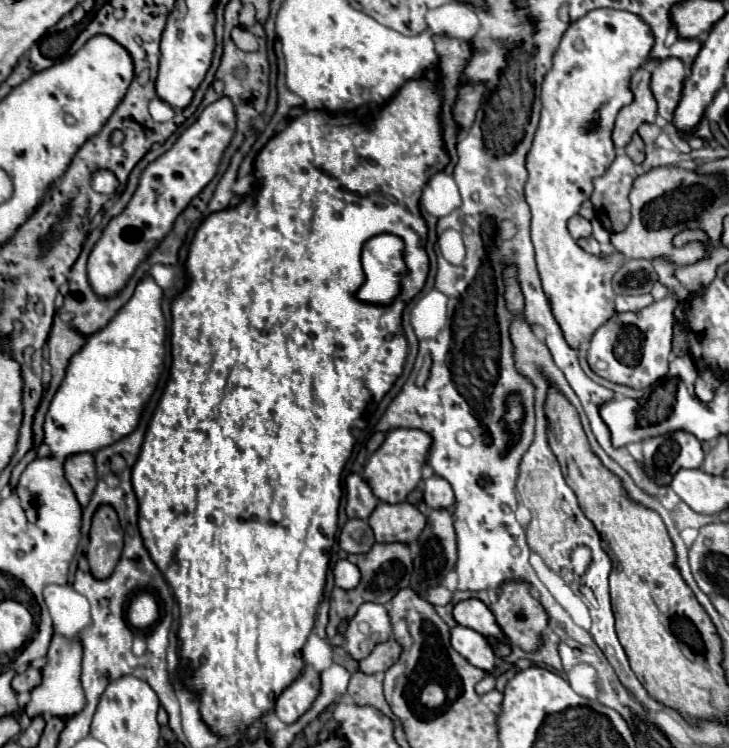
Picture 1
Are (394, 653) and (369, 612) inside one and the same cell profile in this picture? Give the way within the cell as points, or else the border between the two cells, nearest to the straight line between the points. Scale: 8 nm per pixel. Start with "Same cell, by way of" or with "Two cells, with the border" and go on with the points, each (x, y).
Two cells, with the border (359, 662), (366, 658), (378, 643), (385, 643), (392, 639)

